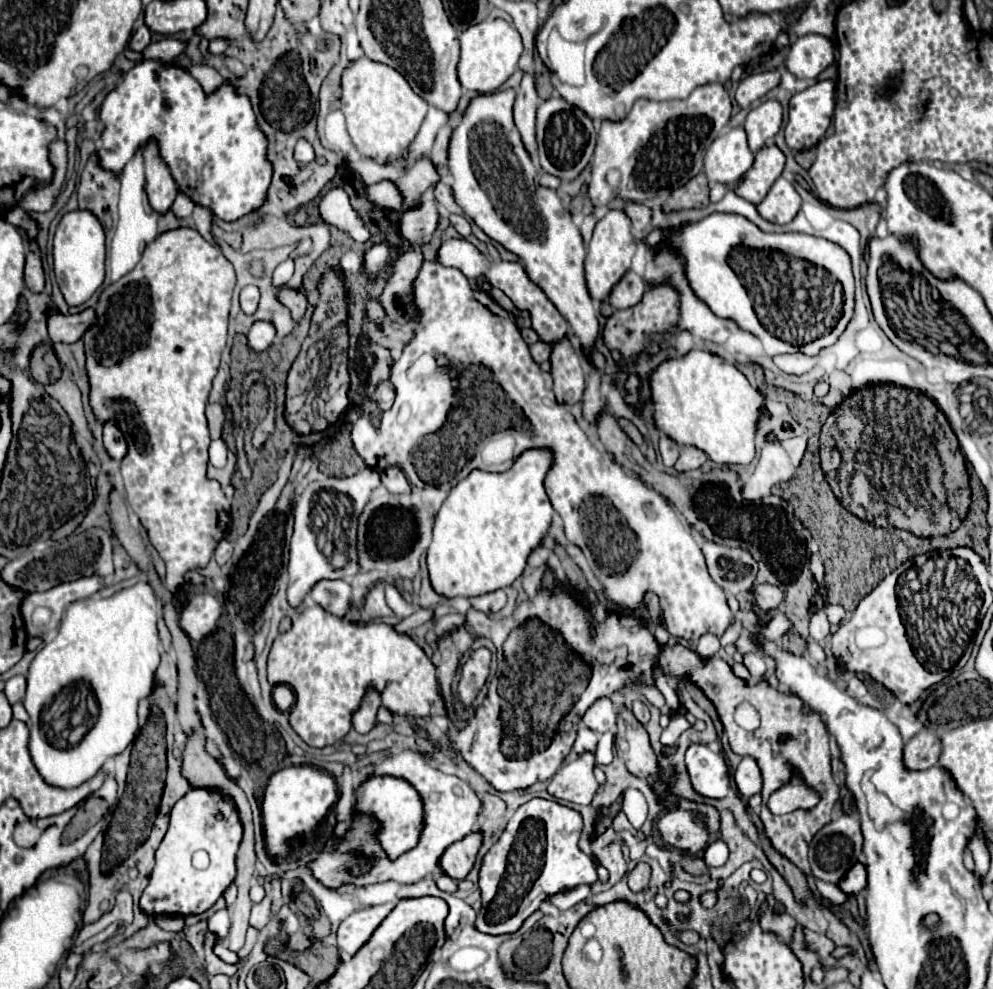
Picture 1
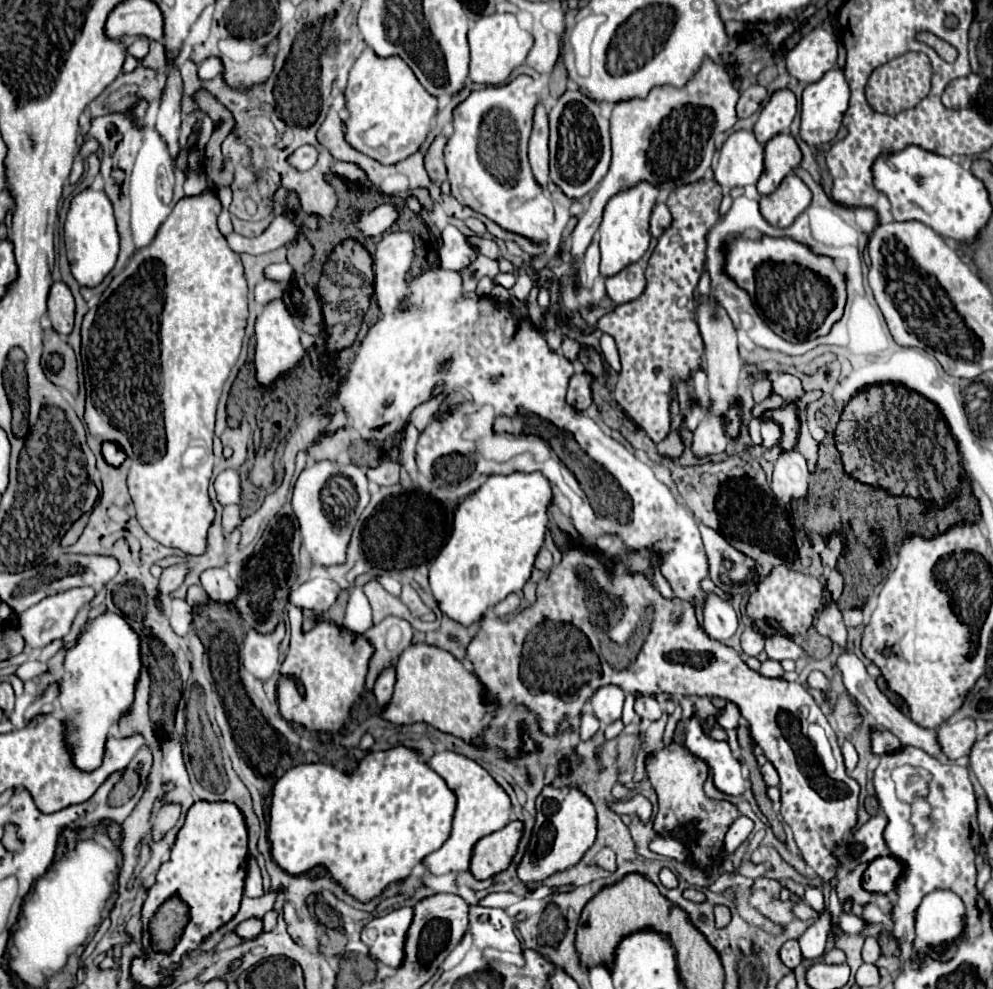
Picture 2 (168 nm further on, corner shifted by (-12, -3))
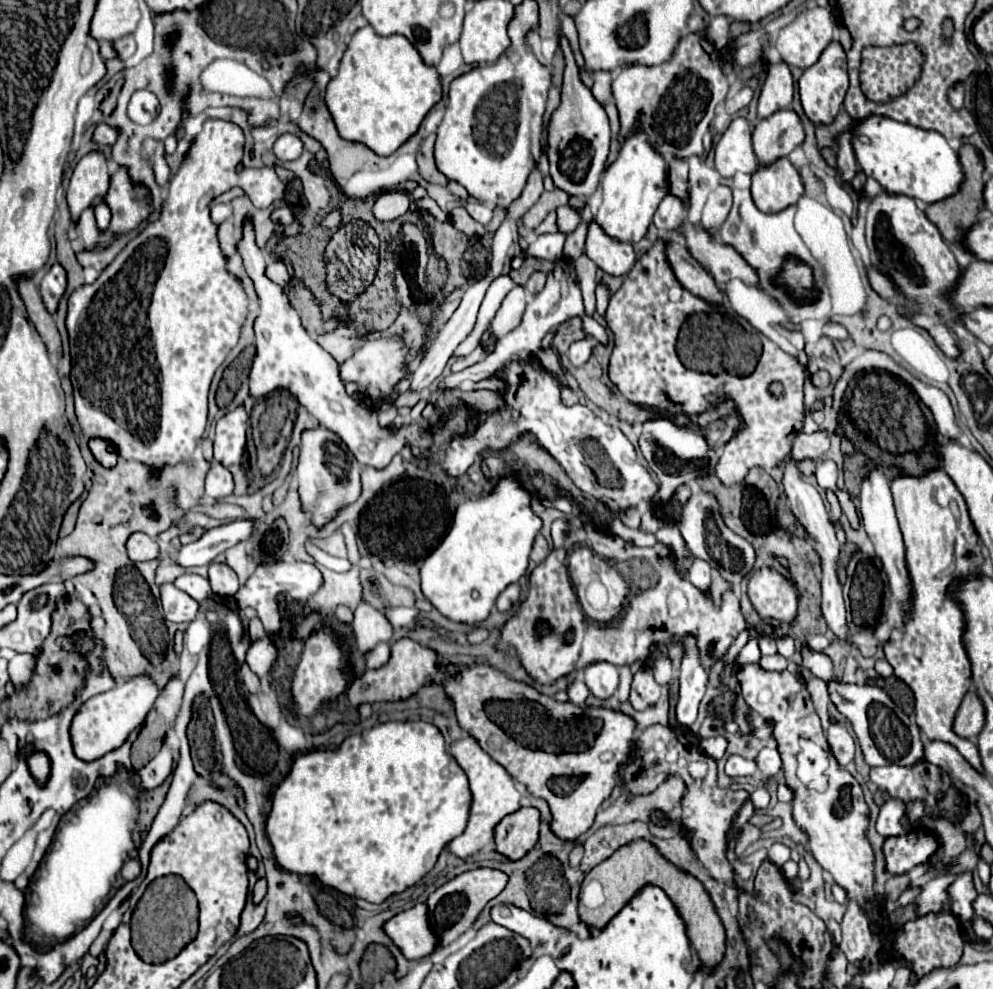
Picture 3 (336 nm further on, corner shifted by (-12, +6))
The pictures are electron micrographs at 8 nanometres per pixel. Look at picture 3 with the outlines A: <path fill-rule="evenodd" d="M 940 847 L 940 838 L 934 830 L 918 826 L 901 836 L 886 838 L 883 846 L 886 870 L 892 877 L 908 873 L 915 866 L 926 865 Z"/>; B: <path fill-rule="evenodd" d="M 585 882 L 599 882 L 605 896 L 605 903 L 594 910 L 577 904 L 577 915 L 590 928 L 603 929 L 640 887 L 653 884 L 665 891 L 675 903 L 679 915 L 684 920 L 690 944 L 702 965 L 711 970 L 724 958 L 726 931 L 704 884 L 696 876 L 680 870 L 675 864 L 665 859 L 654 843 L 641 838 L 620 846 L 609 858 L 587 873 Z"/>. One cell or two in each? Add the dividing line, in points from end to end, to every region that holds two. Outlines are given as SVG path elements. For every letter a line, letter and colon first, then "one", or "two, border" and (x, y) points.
A: one
B: one

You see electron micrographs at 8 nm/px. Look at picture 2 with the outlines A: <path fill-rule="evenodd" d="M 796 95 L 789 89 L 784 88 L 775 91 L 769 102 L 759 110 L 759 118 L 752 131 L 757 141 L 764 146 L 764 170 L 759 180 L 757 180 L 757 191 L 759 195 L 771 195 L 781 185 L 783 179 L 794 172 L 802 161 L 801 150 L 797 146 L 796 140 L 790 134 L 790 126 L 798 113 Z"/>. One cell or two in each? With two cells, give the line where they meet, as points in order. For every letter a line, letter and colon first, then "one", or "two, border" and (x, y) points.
A: two, border (789, 134), (776, 134), (764, 146)

